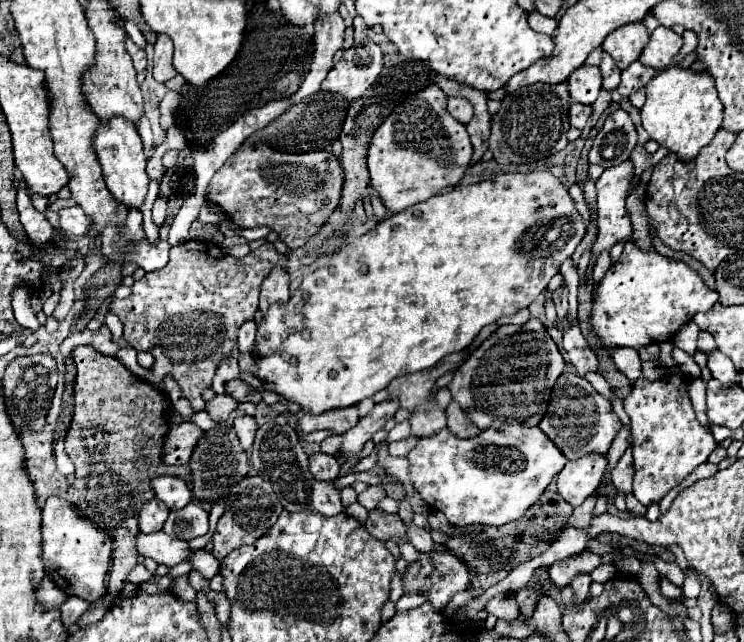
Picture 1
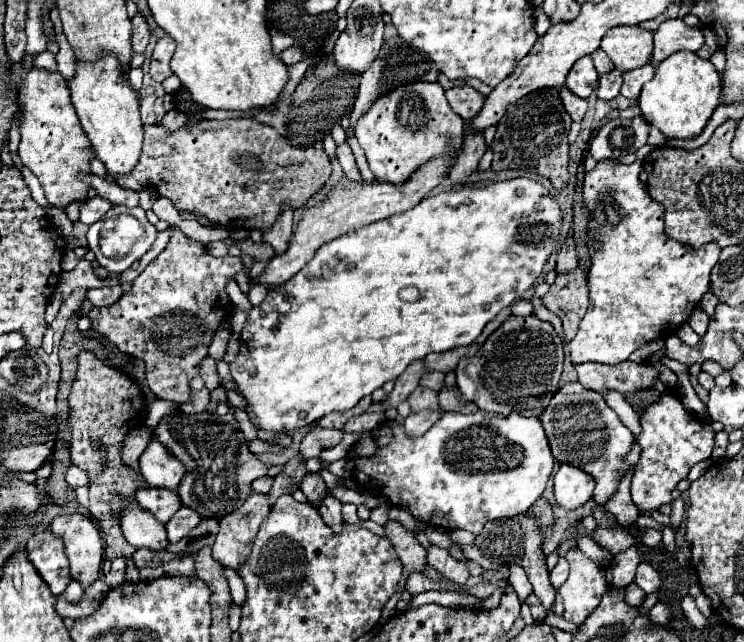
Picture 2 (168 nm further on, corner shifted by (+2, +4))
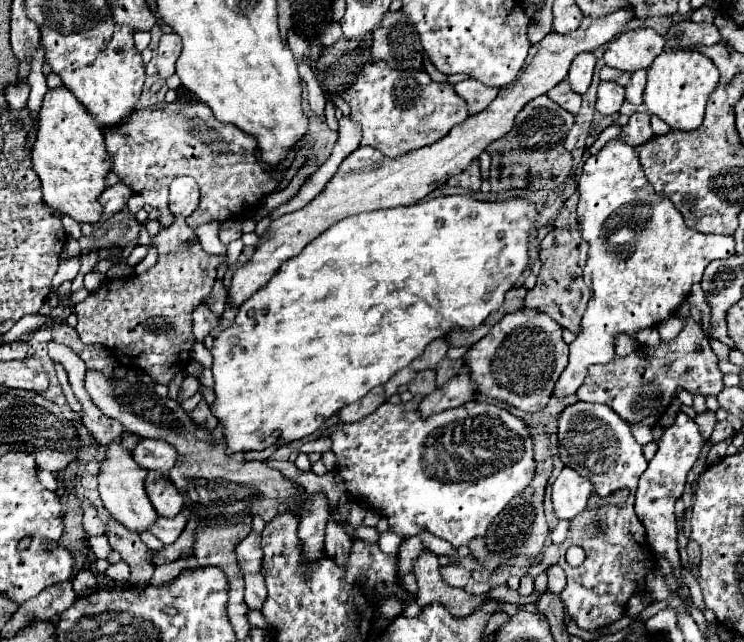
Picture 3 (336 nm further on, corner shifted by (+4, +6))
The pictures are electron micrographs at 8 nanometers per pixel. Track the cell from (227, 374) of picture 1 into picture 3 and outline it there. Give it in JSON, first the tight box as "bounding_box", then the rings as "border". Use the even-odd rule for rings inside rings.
{"bounding_box":[193,305,219,343],"border":[[[207,305],[197,307],[197,311],[193,313],[193,333],[199,343],[203,343],[205,337],[211,333],[211,329],[215,329],[217,325],[219,325],[219,317],[213,311],[209,311]]]}

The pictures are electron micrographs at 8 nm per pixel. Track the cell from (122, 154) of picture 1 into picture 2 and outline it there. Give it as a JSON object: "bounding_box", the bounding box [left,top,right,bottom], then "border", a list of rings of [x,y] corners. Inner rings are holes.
{"bounding_box":[69,55,143,177],"border":[[[103,55],[93,63],[75,61],[75,75],[69,81],[69,91],[81,125],[93,143],[95,157],[107,165],[109,175],[117,177],[133,171],[135,163],[139,161],[143,143],[139,95],[123,75],[123,67],[119,65],[117,55]]]}

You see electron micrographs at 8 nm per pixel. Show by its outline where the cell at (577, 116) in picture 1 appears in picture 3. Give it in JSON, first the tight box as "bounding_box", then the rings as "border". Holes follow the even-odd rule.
{"bounding_box":[547,81,581,115],"border":[[[561,81],[559,85],[555,85],[549,93],[547,93],[557,105],[561,105],[563,109],[567,109],[571,115],[577,115],[579,107],[581,107],[581,95],[577,95],[575,91],[571,91],[567,81]]]}

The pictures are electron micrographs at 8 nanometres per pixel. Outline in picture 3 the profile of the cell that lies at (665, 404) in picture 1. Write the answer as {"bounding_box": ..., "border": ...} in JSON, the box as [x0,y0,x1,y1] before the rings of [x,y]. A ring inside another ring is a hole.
{"bounding_box":[635,411,705,599],"border":[[[679,411],[677,417],[675,417],[675,421],[673,421],[673,425],[669,425],[669,427],[665,429],[665,433],[661,435],[661,439],[657,441],[657,453],[655,453],[655,457],[649,461],[649,467],[645,469],[645,473],[639,477],[639,487],[637,487],[637,495],[635,495],[635,513],[637,513],[639,521],[643,523],[643,527],[647,529],[647,541],[649,541],[649,545],[651,545],[651,549],[653,549],[655,553],[665,555],[665,557],[671,561],[671,565],[673,565],[673,569],[675,569],[675,575],[677,575],[677,579],[679,579],[681,585],[683,585],[683,589],[679,591],[679,595],[681,595],[683,599],[687,599],[689,589],[687,589],[687,585],[683,583],[681,573],[679,573],[679,563],[681,563],[681,561],[679,561],[679,553],[677,553],[677,547],[679,547],[679,545],[677,545],[677,529],[675,529],[673,505],[675,505],[675,501],[681,497],[683,487],[685,487],[685,477],[687,477],[689,469],[695,465],[695,461],[699,459],[703,447],[705,447],[705,439],[701,437],[697,423],[695,423],[691,417],[687,417],[683,411]]]}

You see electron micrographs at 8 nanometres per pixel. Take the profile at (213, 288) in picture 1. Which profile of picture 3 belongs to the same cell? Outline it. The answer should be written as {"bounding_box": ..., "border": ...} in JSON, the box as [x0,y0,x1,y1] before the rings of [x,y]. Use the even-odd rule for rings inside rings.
{"bounding_box":[75,177,221,385],"border":[[[177,177],[169,189],[169,207],[177,215],[175,223],[151,237],[151,247],[159,253],[155,267],[137,277],[107,281],[85,301],[75,305],[79,317],[75,329],[83,343],[109,347],[119,363],[141,369],[161,385],[169,385],[169,381],[189,365],[189,351],[195,345],[191,313],[209,297],[221,263],[221,255],[209,255],[199,243],[189,241],[195,231],[187,227],[185,215],[189,215],[187,209],[195,209],[197,205],[197,183],[191,177]]]}

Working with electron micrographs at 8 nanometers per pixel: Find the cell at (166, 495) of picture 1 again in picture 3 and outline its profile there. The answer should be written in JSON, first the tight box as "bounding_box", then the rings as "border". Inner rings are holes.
{"bounding_box":[133,439,177,475],"border":[[[141,439],[141,443],[133,451],[133,459],[147,471],[159,471],[169,475],[169,469],[173,469],[177,461],[177,451],[165,441]]]}

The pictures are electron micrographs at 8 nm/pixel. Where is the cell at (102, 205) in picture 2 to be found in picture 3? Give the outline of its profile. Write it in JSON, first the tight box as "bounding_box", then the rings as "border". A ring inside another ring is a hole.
{"bounding_box":[99,181,133,219],"border":[[[121,181],[115,183],[113,187],[107,187],[107,189],[101,193],[101,197],[99,197],[101,207],[103,207],[103,219],[107,219],[107,217],[111,217],[113,213],[121,211],[123,205],[127,203],[127,199],[129,199],[131,195],[133,195],[133,193],[129,191],[129,187],[127,187],[127,185],[121,185]]]}

